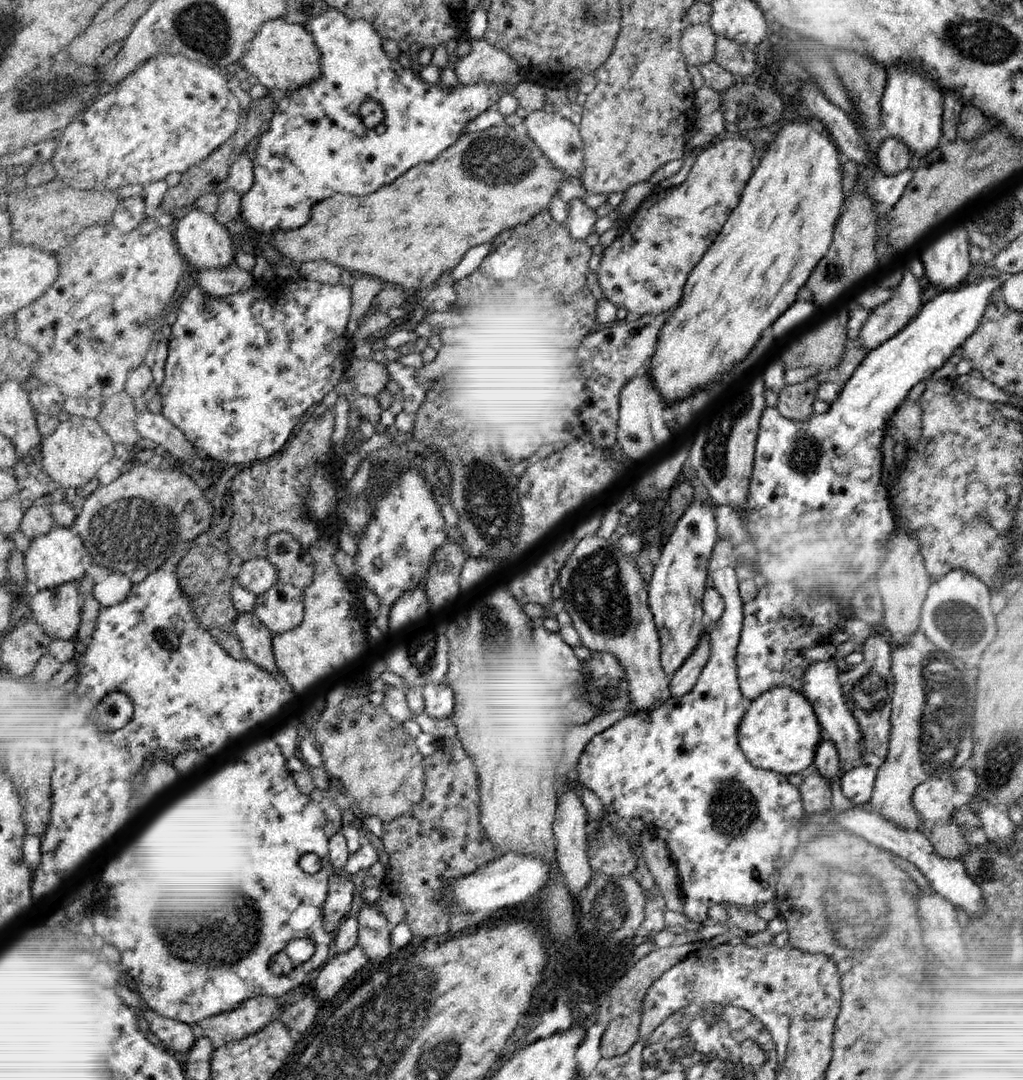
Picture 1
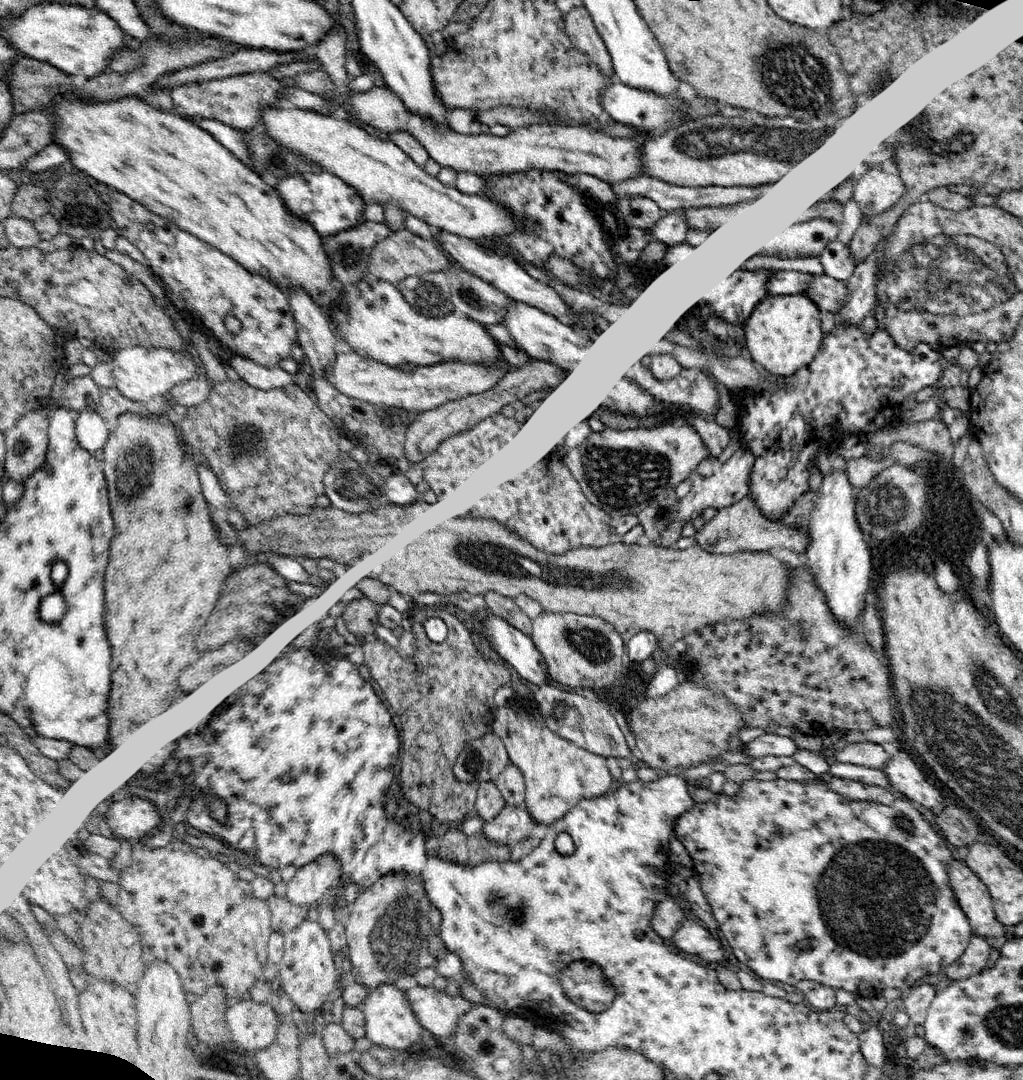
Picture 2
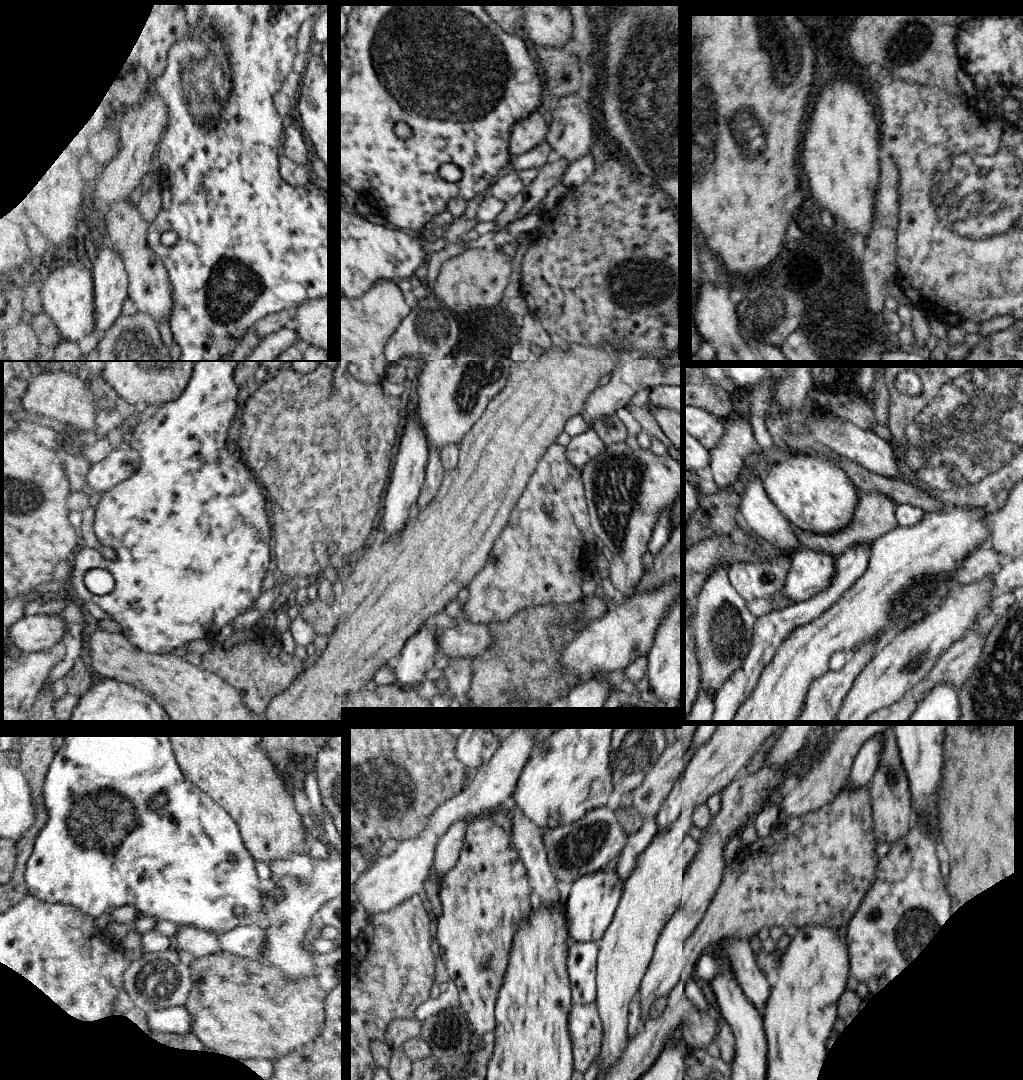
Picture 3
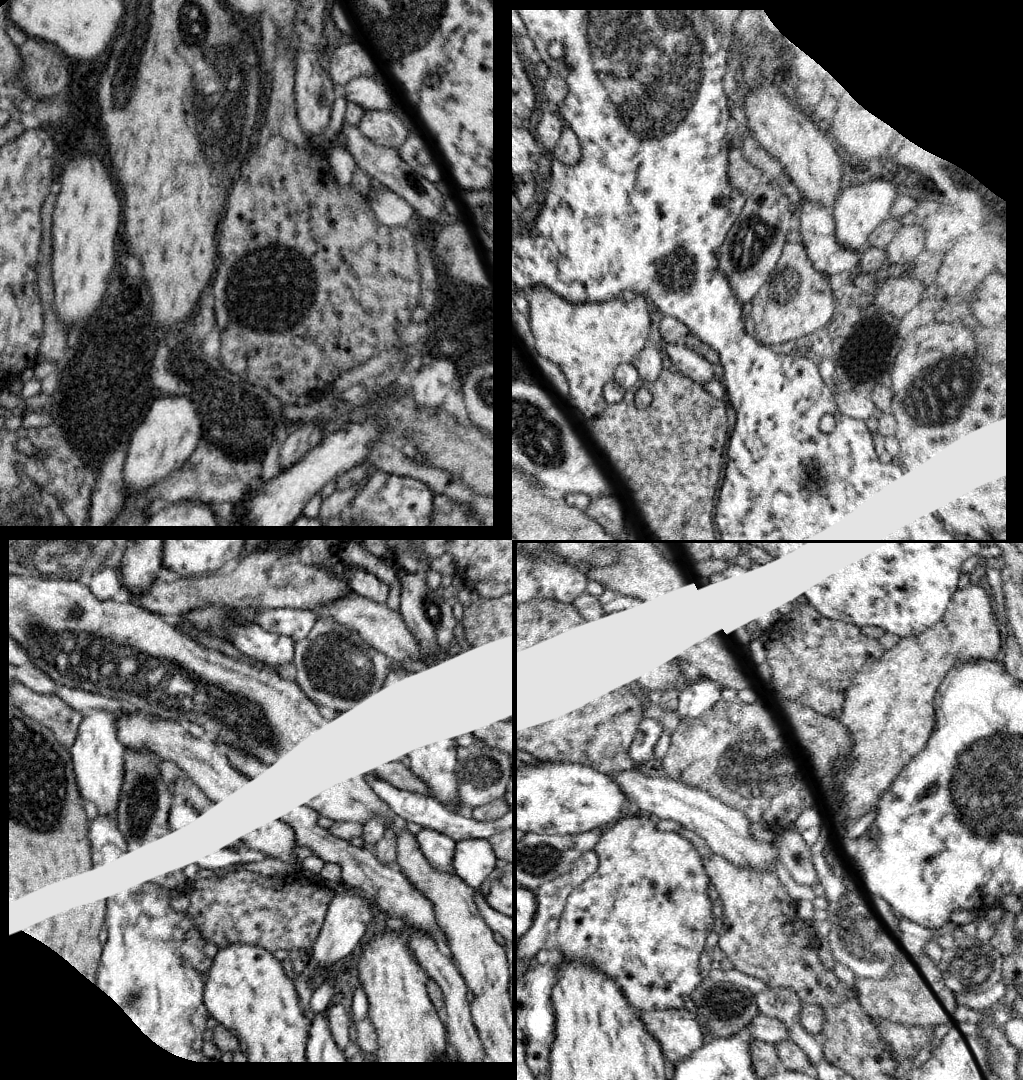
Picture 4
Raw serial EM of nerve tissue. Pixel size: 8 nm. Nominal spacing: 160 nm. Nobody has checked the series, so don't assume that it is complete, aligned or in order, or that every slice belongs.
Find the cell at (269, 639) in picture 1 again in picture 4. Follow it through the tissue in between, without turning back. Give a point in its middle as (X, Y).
(687, 362)

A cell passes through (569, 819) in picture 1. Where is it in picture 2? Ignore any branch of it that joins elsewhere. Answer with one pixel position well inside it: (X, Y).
(735, 526)

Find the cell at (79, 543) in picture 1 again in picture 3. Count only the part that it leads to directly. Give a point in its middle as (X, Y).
(70, 297)

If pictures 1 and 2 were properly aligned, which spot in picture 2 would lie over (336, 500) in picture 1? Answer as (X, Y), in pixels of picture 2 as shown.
(450, 692)

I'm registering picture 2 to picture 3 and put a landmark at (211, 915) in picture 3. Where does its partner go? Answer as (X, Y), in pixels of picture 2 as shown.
(35, 454)

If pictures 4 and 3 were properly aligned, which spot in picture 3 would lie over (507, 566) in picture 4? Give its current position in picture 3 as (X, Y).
(544, 559)

